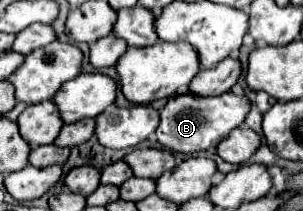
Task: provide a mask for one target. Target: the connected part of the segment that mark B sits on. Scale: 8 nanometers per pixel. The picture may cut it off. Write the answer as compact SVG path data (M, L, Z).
M223 93L217 97L199 97L199 95L177 95L167 101L161 111L161 125L157 127L157 141L179 153L197 153L221 143L235 127L239 127L249 113L249 99L233 93Z

